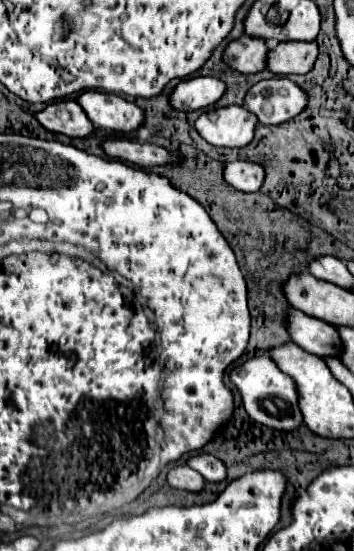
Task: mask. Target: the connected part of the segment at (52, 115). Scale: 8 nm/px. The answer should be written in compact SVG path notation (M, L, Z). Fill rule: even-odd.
M78 101L52 103L44 111L36 113L36 119L48 131L62 133L68 137L90 137L96 131L96 127L92 125L92 121L88 121Z

